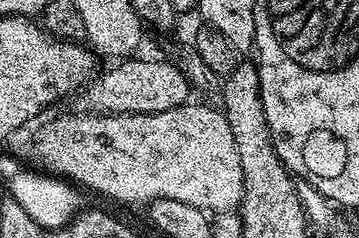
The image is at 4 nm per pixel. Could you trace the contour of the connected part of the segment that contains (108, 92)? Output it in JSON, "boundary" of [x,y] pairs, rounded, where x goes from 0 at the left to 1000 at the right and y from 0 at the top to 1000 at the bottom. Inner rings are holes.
{"boundary":[[[351,248],[320,290],[306,290],[295,311],[265,319],[262,336],[240,361],[237,454],[256,475],[443,475],[446,466],[479,466],[490,450],[521,437],[532,420],[535,370],[518,340],[513,307],[471,252],[462,256],[373,256],[384,248]]]}

